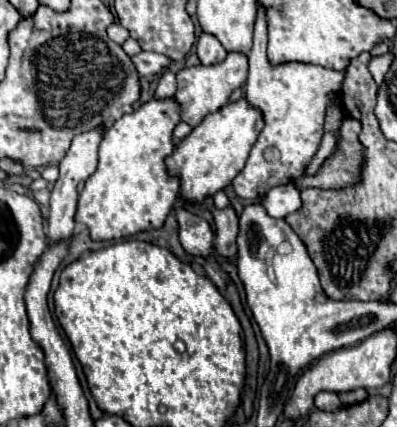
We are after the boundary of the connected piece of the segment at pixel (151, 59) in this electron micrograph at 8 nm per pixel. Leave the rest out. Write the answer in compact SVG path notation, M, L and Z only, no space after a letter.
M140 52L132 56L132 62L138 70L140 76L150 76L150 74L160 74L162 70L168 68L170 60L162 54L152 54L152 52Z

